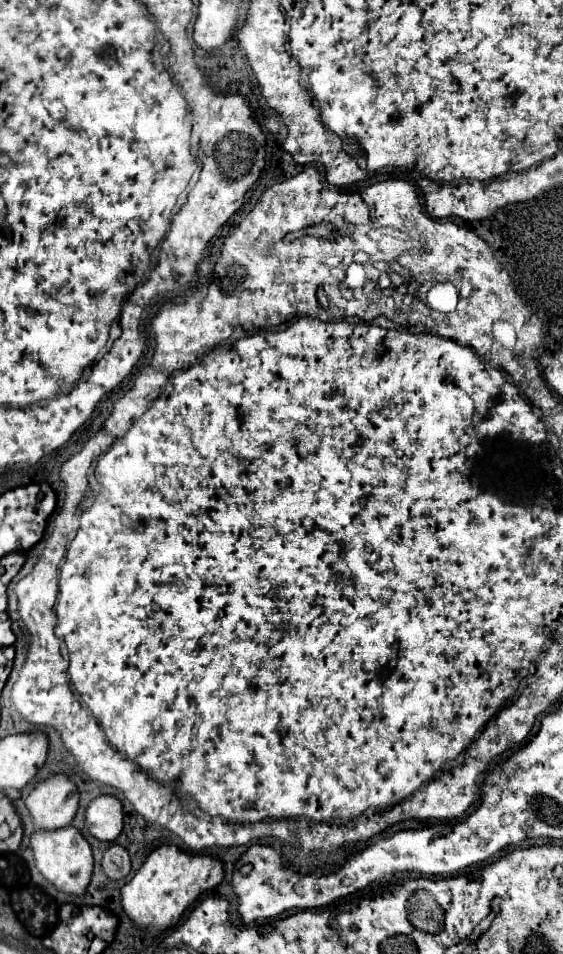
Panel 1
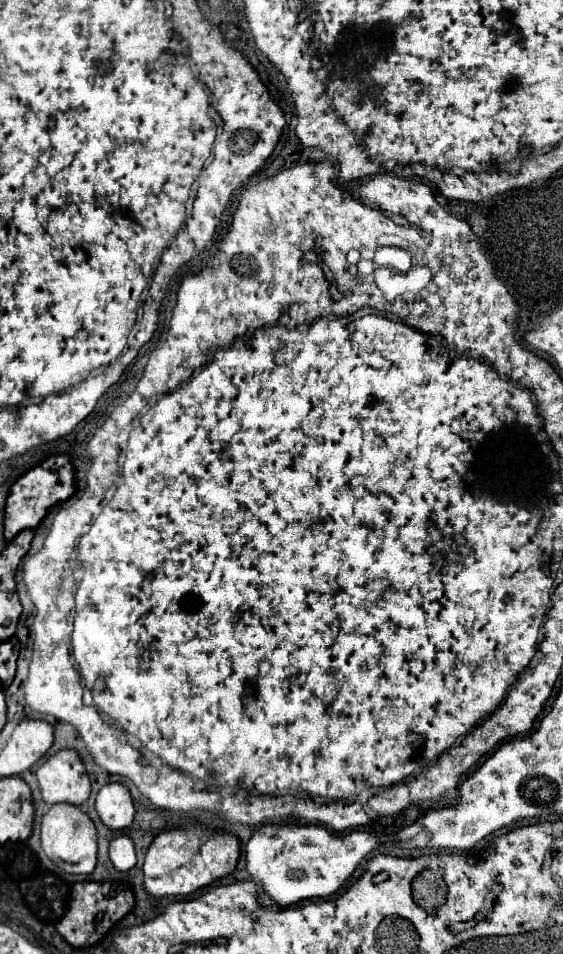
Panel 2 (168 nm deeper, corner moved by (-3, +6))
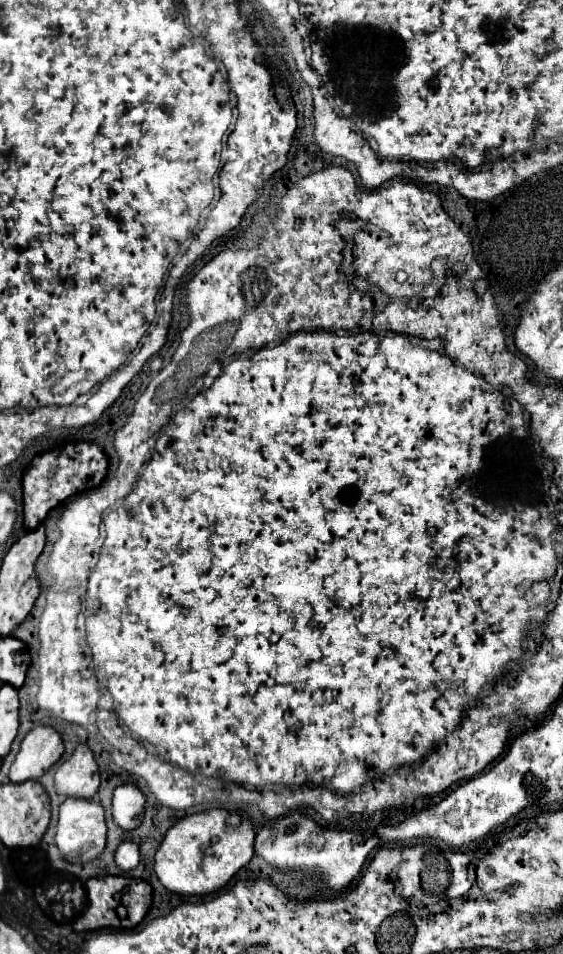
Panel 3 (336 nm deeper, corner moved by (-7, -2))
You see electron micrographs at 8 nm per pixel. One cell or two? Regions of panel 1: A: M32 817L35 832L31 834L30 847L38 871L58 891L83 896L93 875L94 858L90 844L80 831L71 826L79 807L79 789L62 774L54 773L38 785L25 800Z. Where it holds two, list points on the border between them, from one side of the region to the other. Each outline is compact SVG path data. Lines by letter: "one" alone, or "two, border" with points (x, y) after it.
A: two, border (70, 826), (55, 828), (52, 831), (35, 832)

